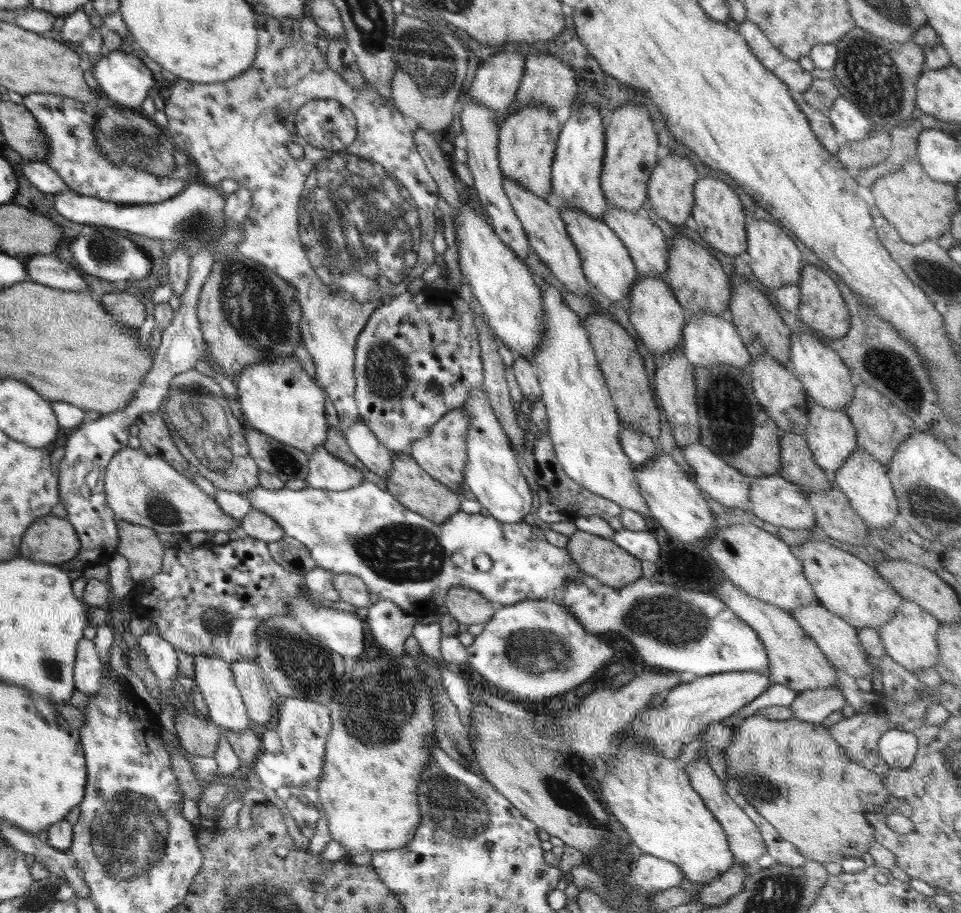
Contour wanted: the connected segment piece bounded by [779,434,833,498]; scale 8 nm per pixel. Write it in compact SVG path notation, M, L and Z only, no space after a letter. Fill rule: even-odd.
M784 434L779 439L779 445L779 475L798 485L806 498L811 491L828 491L831 488L832 476L814 462L805 437L799 434Z

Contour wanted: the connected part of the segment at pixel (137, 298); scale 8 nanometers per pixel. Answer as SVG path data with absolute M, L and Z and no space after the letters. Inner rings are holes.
M134 292L104 293L100 298L104 308L114 320L125 324L128 328L139 328L146 318L145 300L142 294Z

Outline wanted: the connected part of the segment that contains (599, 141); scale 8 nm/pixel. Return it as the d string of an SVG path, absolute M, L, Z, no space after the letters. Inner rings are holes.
M586 104L572 111L560 131L554 160L551 166L551 190L563 202L572 207L582 207L580 211L592 219L602 221L607 200L601 189L601 172L606 144L606 120L602 119L600 109Z

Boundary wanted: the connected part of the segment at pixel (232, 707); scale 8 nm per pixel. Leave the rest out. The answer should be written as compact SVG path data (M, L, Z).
M193 655L194 657L194 688L202 693L206 701L209 718L214 724L227 730L241 731L254 727L251 718L247 715L241 693L235 686L235 678L231 664L220 657L208 655Z

